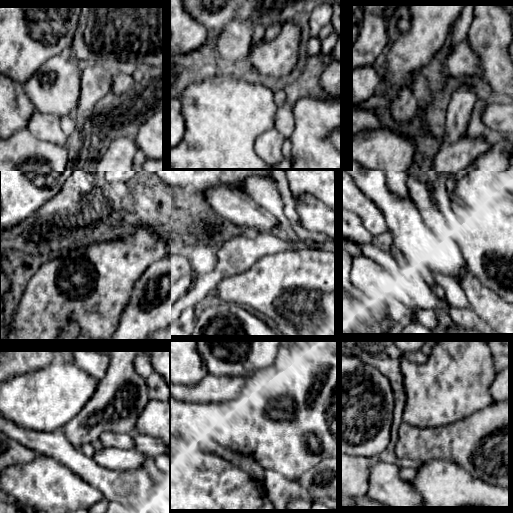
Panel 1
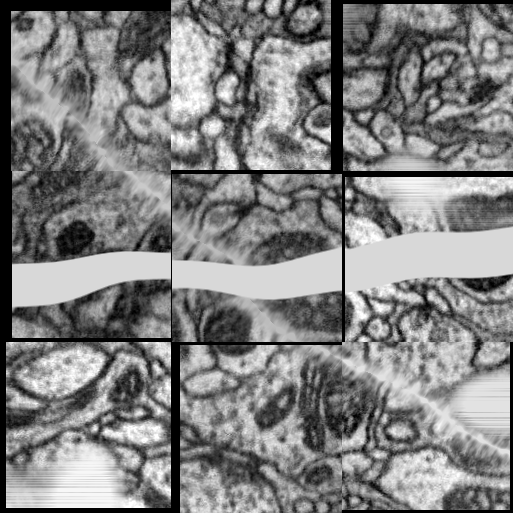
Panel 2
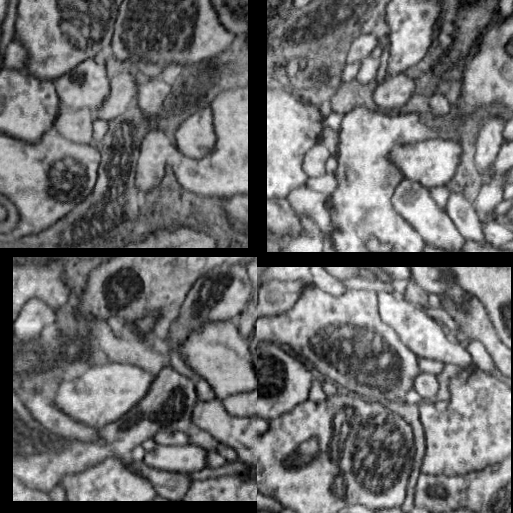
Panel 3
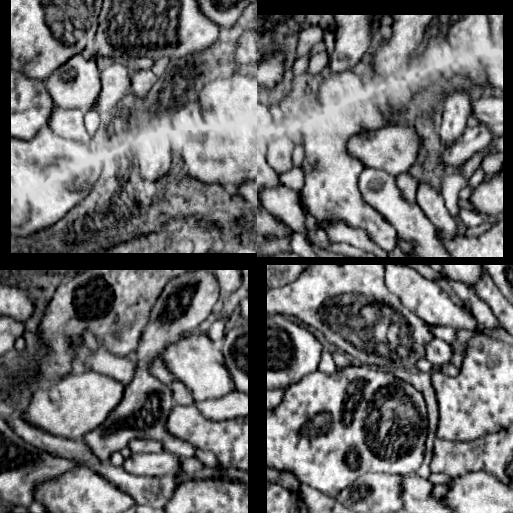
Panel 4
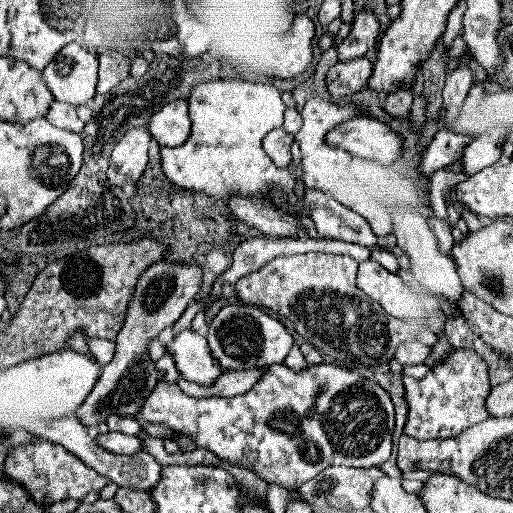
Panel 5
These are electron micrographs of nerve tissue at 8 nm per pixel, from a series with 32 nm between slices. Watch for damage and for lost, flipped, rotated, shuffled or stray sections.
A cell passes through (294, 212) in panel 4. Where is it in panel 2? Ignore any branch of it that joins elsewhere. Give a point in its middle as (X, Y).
(213, 126)

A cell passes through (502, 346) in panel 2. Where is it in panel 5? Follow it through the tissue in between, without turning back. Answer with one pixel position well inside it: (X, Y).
(504, 401)

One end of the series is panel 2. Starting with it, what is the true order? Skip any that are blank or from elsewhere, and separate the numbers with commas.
2, 3, 4, 1, 5

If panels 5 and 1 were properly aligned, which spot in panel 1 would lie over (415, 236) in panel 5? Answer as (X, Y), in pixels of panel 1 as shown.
(409, 232)

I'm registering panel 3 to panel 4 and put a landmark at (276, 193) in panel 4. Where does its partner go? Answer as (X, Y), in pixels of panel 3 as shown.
(308, 200)

